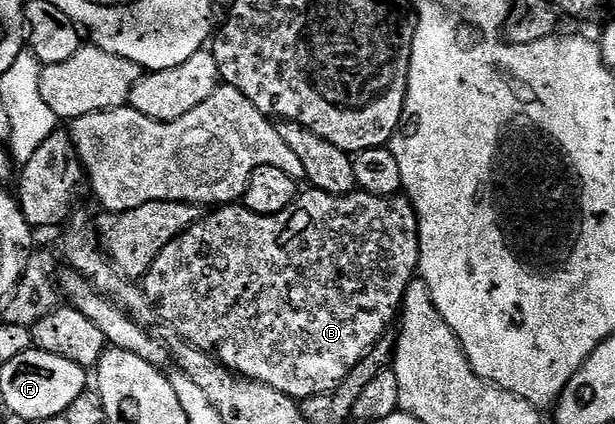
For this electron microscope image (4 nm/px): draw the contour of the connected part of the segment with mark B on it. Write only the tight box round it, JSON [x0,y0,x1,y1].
[142,189,420,401]

